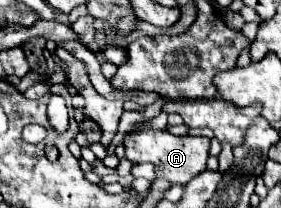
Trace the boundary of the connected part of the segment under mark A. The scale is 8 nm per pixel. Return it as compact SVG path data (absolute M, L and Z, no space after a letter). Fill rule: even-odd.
M140 129L124 137L126 159L132 163L154 163L156 175L168 179L170 183L188 183L198 173L206 171L208 147L210 147L208 137L192 137L192 135L176 137L168 131L156 131L156 129Z

